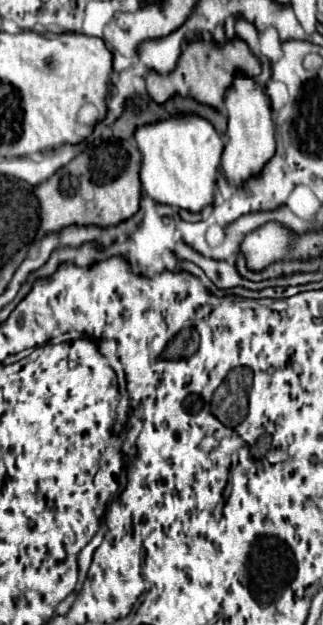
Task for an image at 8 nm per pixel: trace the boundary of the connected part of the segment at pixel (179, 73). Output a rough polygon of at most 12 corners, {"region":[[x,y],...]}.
{"region":[[200,40],[182,50],[170,74],[150,72],[158,104],[180,96],[222,110],[242,72],[256,78],[260,60],[246,42]]}

